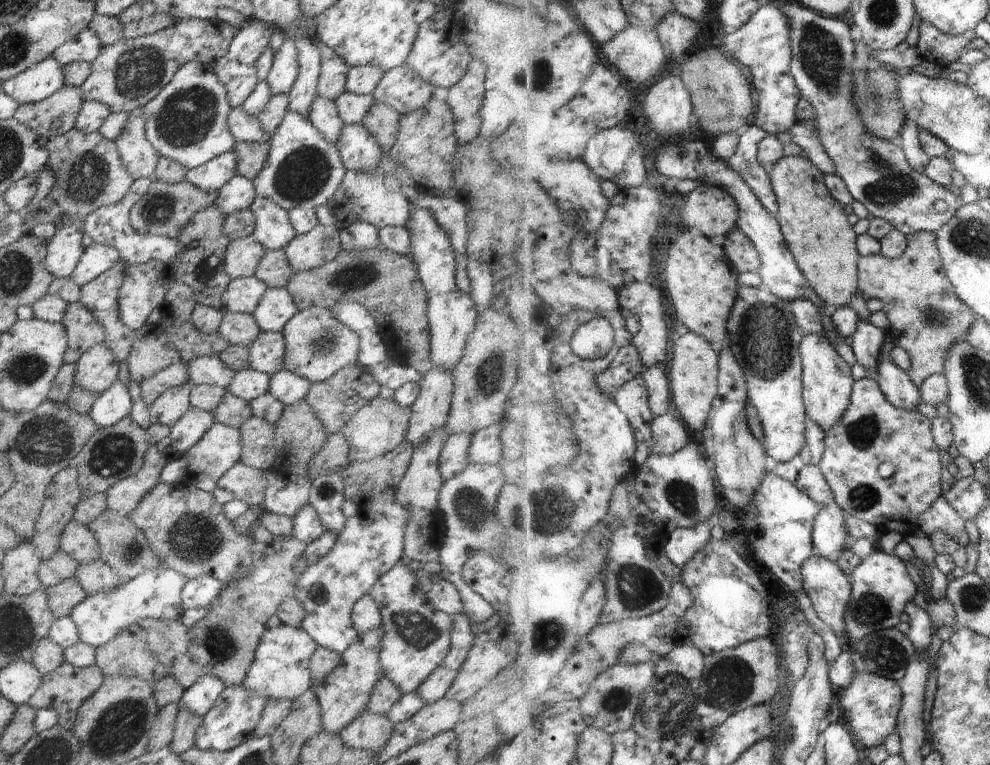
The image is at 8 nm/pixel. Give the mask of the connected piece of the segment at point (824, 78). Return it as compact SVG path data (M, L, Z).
M784 4L781 7L781 10L788 16L788 19L791 23L792 39L793 39L793 50L795 53L794 61L792 62L792 73L795 77L796 83L800 88L800 91L803 93L803 97L811 102L812 105L815 106L816 111L818 112L818 130L819 133L822 134L821 142L823 146L827 150L828 155L834 161L837 174L842 176L844 180L846 180L847 186L849 187L850 192L854 196L856 201L859 201L868 209L869 213L874 215L874 217L884 218L888 220L895 229L899 229L901 232L904 232L906 235L916 235L918 232L932 232L938 233L952 218L956 217L956 214L960 211L960 208L963 206L964 202L961 199L961 196L956 196L956 194L952 194L948 188L945 188L943 185L938 184L932 180L930 176L927 176L926 173L919 172L918 170L912 167L910 161L908 161L907 153L903 147L895 146L894 142L891 142L888 139L880 139L873 135L873 133L869 130L869 127L864 120L862 120L862 116L860 110L858 110L858 104L854 102L854 92L855 92L855 74L857 70L854 70L854 59L855 57L859 57L856 54L856 42L852 40L852 34L850 34L850 26L844 22L844 20L838 20L835 17L828 17L822 13L818 13L815 9L810 9L806 5L799 4Z

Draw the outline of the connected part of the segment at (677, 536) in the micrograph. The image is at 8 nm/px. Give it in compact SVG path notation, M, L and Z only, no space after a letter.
M706 520L696 528L678 528L666 546L668 556L676 562L679 568L684 569L694 558L696 550L703 550L708 542L712 541L712 522Z

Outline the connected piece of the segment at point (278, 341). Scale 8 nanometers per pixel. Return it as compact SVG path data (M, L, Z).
M261 331L249 347L251 369L272 377L285 369L286 352L285 341L281 332Z

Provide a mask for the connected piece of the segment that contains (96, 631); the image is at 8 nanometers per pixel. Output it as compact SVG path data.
M160 564L156 569L145 571L133 580L120 584L118 589L110 589L108 591L94 593L90 597L87 596L83 602L80 602L72 610L69 618L76 626L79 641L96 649L112 641L119 632L125 630L132 623L136 623L140 619L178 620L184 610L181 604L181 593L186 582L187 579L184 576Z

